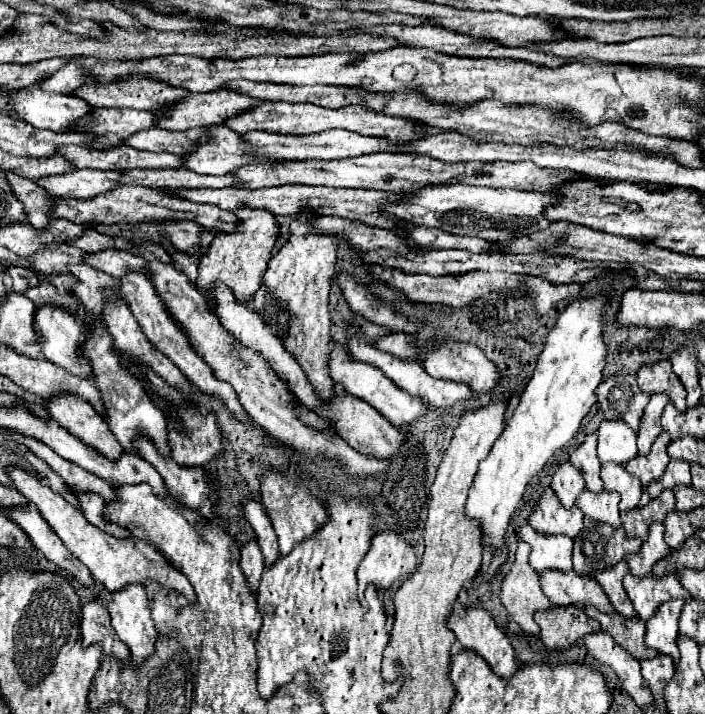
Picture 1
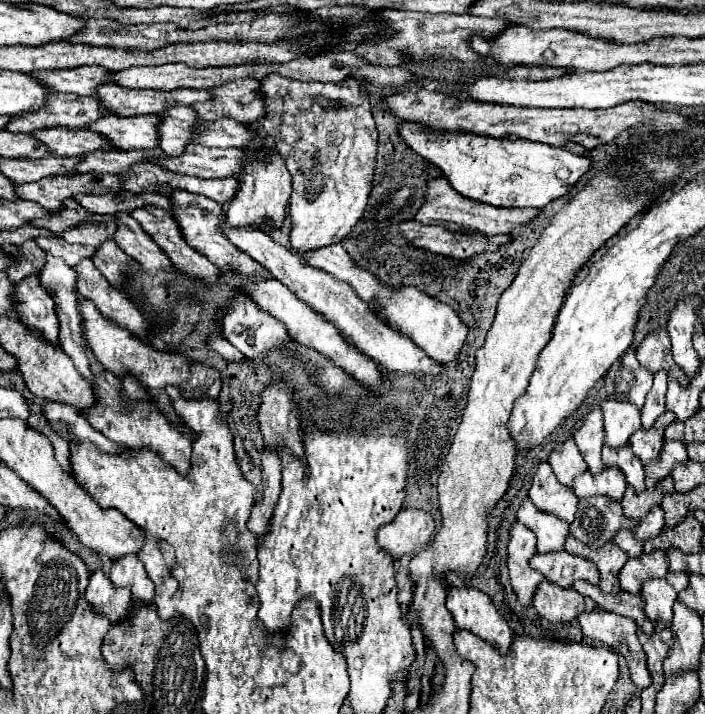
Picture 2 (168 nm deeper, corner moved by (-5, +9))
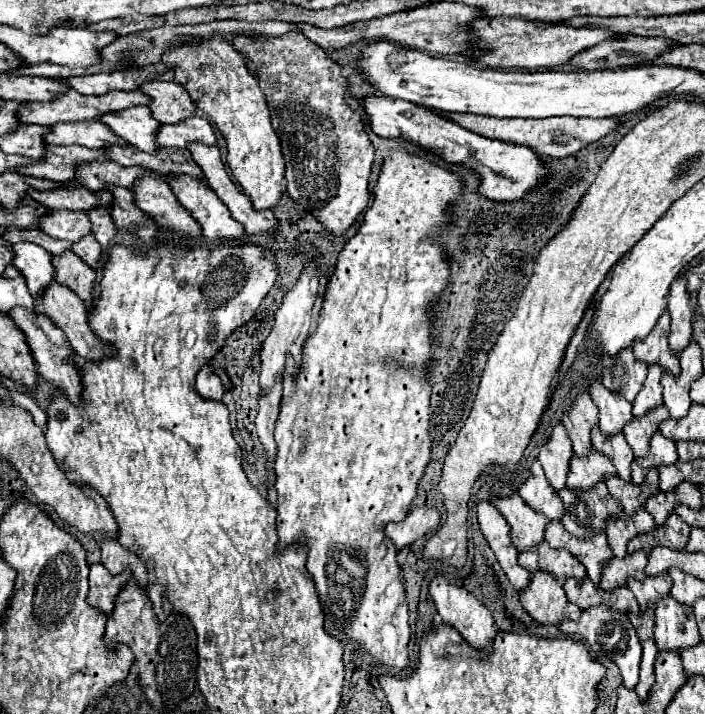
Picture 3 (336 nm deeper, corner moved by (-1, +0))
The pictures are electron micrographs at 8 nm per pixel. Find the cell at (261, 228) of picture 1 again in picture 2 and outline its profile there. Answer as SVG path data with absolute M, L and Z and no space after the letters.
M259 150L251 152L251 162L243 168L241 176L241 190L235 194L235 198L229 204L227 210L227 226L241 226L241 224L261 224L265 232L267 226L263 224L263 218L273 218L275 226L279 228L285 218L285 206L291 196L291 174L285 168L285 160L279 152L271 152L269 158L259 160Z

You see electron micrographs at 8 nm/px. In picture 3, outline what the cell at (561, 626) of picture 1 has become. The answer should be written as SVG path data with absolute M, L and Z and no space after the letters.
M535 573L531 585L521 593L525 611L543 625L561 625L567 619L579 619L581 609L569 603L561 583L547 573Z

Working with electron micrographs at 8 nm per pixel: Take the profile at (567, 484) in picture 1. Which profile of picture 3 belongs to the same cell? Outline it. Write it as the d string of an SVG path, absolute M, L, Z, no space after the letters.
M557 425L553 429L553 435L541 447L541 453L539 453L539 463L543 465L545 475L555 491L561 491L565 487L571 455L573 455L573 449L571 449L569 435L563 425Z

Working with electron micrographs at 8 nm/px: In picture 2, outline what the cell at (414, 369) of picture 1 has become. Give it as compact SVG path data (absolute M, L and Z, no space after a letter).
M225 222L221 224L223 234L233 242L241 252L249 254L253 260L257 260L263 268L267 268L279 282L283 282L297 298L307 302L315 312L321 312L327 320L331 318L331 324L349 340L355 344L357 350L361 350L365 356L373 358L377 364L381 364L387 370L399 372L399 374L431 374L437 376L443 372L441 364L431 360L419 346L415 346L407 336L401 332L391 330L383 320L379 320L375 314L369 312L367 304L351 290L349 284L333 278L331 274L311 268L295 254L291 254L285 246L279 246L273 242L273 238L261 230L261 226L235 226L229 228Z

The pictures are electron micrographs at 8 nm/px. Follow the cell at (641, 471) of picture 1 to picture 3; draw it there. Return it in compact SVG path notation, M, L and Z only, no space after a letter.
M661 405L655 411L651 411L651 415L643 415L643 419L633 419L623 429L623 435L637 459L641 459L643 455L649 453L651 437L655 435L655 431L663 419L669 419L669 411Z

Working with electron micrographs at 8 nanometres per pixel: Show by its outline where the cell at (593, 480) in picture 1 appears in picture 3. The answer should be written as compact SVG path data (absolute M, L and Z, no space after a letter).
M587 393L579 395L569 411L563 417L563 425L571 437L573 443L573 453L577 457L587 457L591 453L591 429L599 425L597 419L597 407L591 401L591 397Z

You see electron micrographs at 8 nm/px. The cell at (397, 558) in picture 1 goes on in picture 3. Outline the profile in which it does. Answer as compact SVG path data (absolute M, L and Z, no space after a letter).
M419 507L411 509L401 523L389 523L385 527L385 535L401 551L425 537L427 531L431 533L435 527L439 527L439 511L433 507Z

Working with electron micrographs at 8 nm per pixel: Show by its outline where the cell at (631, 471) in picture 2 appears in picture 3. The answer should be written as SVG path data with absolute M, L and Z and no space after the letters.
M595 429L591 431L591 441L593 441L593 449L599 451L601 455L609 457L611 463L617 469L617 475L623 481L631 481L631 463L633 463L633 451L627 445L623 433L615 435L615 439L603 439L601 431Z

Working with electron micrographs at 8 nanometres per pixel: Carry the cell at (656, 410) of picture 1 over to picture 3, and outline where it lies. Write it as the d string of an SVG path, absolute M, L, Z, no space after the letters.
M649 367L649 375L643 383L643 391L635 397L635 403L633 403L633 415L635 417L643 417L651 409L663 405L663 401L661 401L661 383L659 383L661 375L663 375L661 367Z

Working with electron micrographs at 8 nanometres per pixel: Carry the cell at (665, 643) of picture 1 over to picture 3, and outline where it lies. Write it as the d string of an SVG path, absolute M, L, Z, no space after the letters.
M663 573L663 575L657 575L657 577L647 577L645 581L629 579L627 587L637 597L641 611L647 611L649 603L659 603L663 597L669 595L669 591L673 587L673 579L671 579L669 573Z

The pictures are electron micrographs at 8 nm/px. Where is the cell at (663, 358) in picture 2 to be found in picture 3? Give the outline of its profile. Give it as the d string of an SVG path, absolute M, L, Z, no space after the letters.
M663 313L657 319L653 331L645 339L637 339L633 343L633 353L635 359L647 365L661 365L673 377L679 377L679 359L667 345L667 331L669 331L669 315Z

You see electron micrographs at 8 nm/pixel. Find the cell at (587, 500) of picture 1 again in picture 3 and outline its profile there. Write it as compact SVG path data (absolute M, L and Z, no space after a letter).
M591 451L587 459L577 459L573 455L567 475L567 487L571 491L591 491L607 475L615 475L615 467L605 455L599 455L597 451Z

